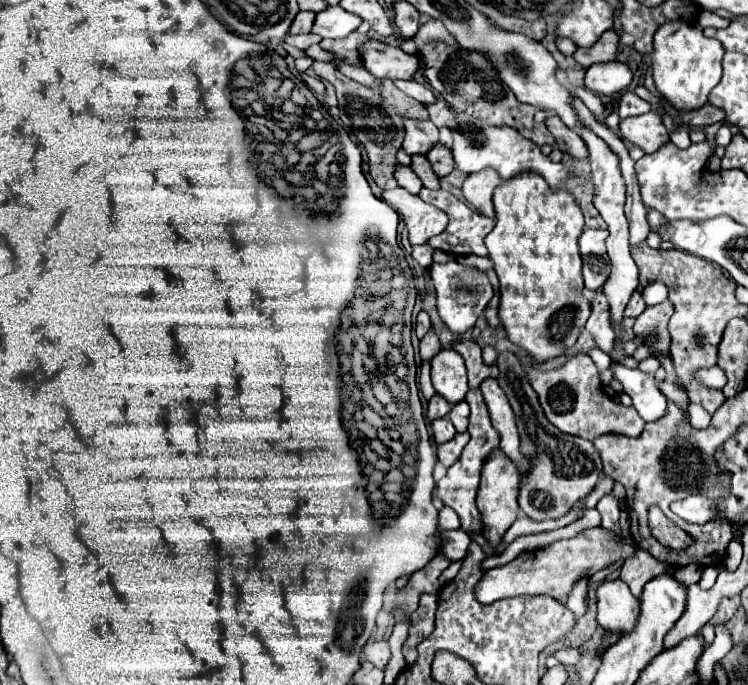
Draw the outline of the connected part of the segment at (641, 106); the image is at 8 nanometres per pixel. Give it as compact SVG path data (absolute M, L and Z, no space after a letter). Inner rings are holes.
M628 91L628 93L624 93L620 97L618 113L620 113L622 119L634 117L634 115L642 115L642 113L648 113L648 111L652 111L652 105L648 101L644 101L644 99L640 99L636 93Z

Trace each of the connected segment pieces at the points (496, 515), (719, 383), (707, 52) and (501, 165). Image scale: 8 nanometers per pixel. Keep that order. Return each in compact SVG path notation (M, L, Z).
M496 449L494 455L490 455L490 459L486 461L486 465L482 469L482 479L480 479L478 497L476 497L476 507L482 515L482 533L490 541L492 547L498 547L504 533L510 529L510 525L520 515L518 487L520 487L520 473L518 473L516 465L504 455L504 451Z
M710 367L704 371L698 371L696 375L700 379L700 383L704 383L706 387L714 387L714 389L722 389L726 385L726 373L720 367Z
M678 21L664 23L654 35L652 75L656 91L664 95L678 111L692 111L706 105L710 91L722 79L722 57L722 43L718 43L718 39L704 37L700 25L688 25Z
M458 115L458 117L454 117L454 121L456 121L456 125L452 127L452 131L454 131L452 155L454 155L456 167L460 171L476 173L486 167L492 167L494 171L498 171L498 175L504 181L512 179L514 175L518 175L522 171L538 171L552 189L562 187L570 179L570 175L562 163L550 161L546 155L542 155L542 151L536 143L518 135L518 131L514 131L512 127L506 127L506 125L494 127L486 121L474 119L470 115Z

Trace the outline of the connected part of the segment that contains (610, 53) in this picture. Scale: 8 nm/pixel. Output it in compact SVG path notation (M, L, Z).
M610 29L602 35L602 39L592 45L590 49L576 49L574 53L574 59L584 65L586 69L590 65L596 65L596 63L608 63L608 61L614 61L616 59L616 51L618 51L618 41L620 41L620 35Z

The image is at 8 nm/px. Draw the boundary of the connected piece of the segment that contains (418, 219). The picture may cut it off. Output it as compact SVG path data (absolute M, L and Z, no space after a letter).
M402 187L392 189L392 191L384 191L382 199L394 211L400 211L400 215L410 231L412 245L426 243L430 237L440 235L448 225L448 217L444 215L444 211L440 211L434 205L424 203L418 195L412 195Z

